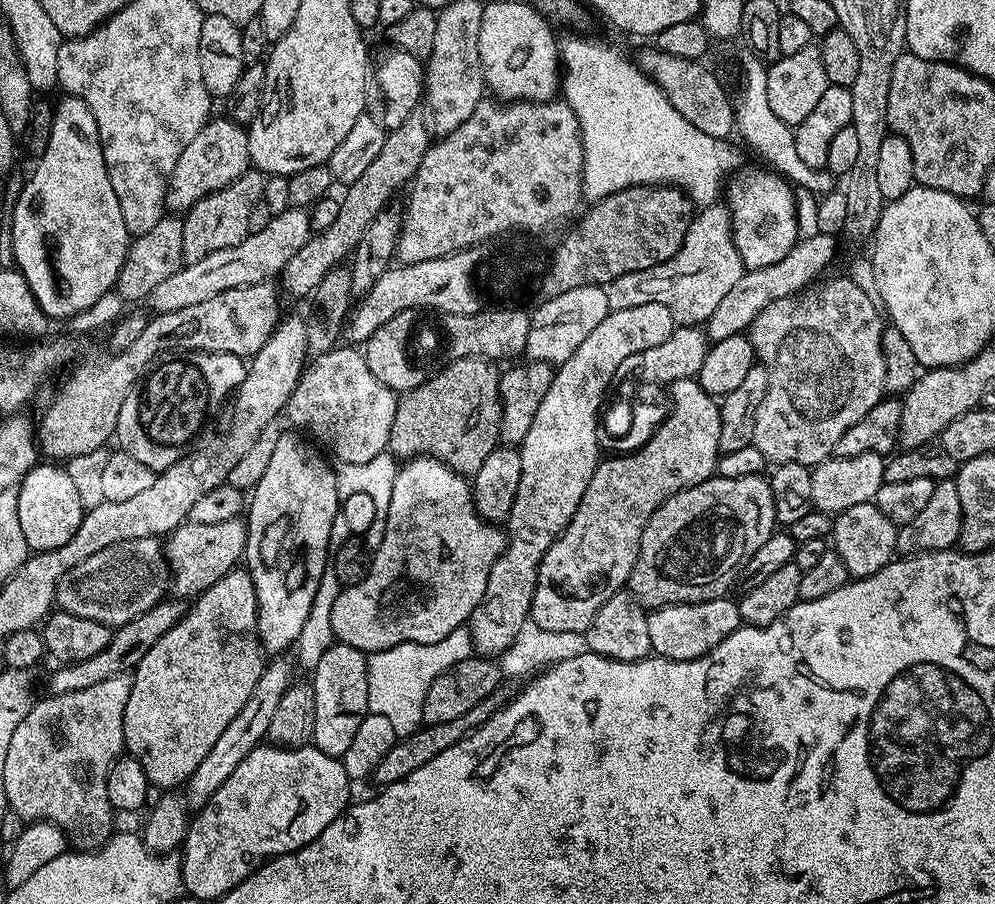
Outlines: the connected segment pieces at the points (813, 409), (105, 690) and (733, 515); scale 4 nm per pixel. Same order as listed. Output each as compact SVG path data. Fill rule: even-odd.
M850 279L826 280L816 286L821 288L813 287L799 298L774 302L756 317L750 329L757 361L764 364L768 371L766 398L762 398L756 411L752 442L758 450L762 450L765 461L773 465L786 462L809 466L821 464L835 453L838 438L842 438L854 422L861 420L886 396L886 358L882 352L882 334L886 324L881 309L877 302L866 298ZM771 336L776 336L776 344L764 344Z
M131 675L111 676L106 682L98 682L95 686L89 686L87 690L74 690L70 694L58 694L57 696L45 695L45 700L37 699L33 703L30 714L18 722L18 730L14 730L14 738L10 738L10 750L6 753L6 770L2 774L2 783L6 786L6 798L9 809L24 819L24 822L47 822L56 824L65 836L68 837L71 847L76 850L95 850L100 848L114 835L112 828L112 816L114 809L110 802L110 794L106 794L106 778L110 778L110 770L114 762L119 760L125 751L124 735L122 734L122 714L126 710L126 698L130 698Z
M714 474L701 484L668 496L666 502L654 510L642 530L642 542L626 585L627 591L632 592L646 610L718 598L729 591L727 588L731 584L737 583L745 562L777 528L772 481L767 475L726 478Z

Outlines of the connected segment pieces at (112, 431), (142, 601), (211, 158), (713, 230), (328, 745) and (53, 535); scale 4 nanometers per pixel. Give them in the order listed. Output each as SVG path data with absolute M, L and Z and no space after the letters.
M272 282L238 286L234 290L222 290L222 294L214 294L214 298L206 298L206 302L186 306L186 310L174 310L153 315L149 319L146 330L142 330L142 338L138 338L138 342L134 342L134 346L115 354L108 354L105 360L82 361L69 374L68 381L57 390L56 397L49 402L40 424L38 420L39 451L43 455L45 452L48 455L45 457L51 458L53 461L66 462L78 454L90 454L90 450L105 447L109 443L107 440L111 441L116 435L118 413L122 410L122 402L126 402L126 394L130 394L132 387L145 375L149 365L161 355L159 352L163 348L172 348L175 344L180 344L181 353L221 352L245 358L256 356L258 350L262 350L262 346L266 346L270 334L282 319L280 300L276 297L275 287L277 288L277 285Z
M151 536L106 546L106 550L98 550L90 554L90 558L78 562L78 566L56 581L56 604L61 612L90 618L90 622L102 622L115 630L126 622L134 622L140 614L146 614L169 592L170 573L164 558L164 544Z
M231 118L216 119L209 119L208 123L202 126L202 130L194 134L186 150L182 150L182 158L178 158L178 166L174 168L174 174L168 183L166 201L167 207L173 213L187 213L188 209L193 208L202 198L230 186L230 182L242 178L242 174L250 170L252 159L245 125L237 124Z
M717 202L701 207L693 215L690 226L686 230L686 238L674 254L666 262L658 266L650 266L646 270L634 270L630 274L622 274L622 278L614 278L614 282L606 285L608 294L608 306L613 312L618 310L630 310L630 306L646 306L647 304L657 304L666 306L670 314L680 326L700 326L714 314L714 309L718 307L718 302L722 302L722 297L732 289L745 274L742 254L738 252L738 246L734 244L732 237L732 216L723 203Z
M333 642L322 654L318 666L311 669L314 690L314 730L311 743L322 754L343 758L362 718L368 711L368 656L354 646Z
M56 462L37 463L20 481L17 494L19 523L33 553L49 552L58 546L66 546L66 542L74 538L86 509L78 498L67 467Z

